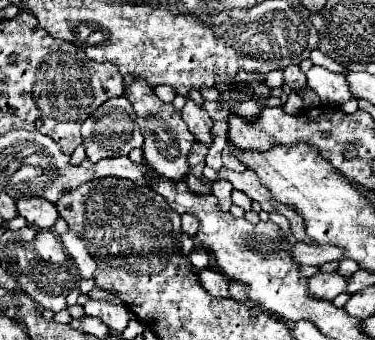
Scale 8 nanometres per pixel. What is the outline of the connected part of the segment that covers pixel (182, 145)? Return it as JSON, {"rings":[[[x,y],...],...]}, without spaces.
{"rings":[[[137,78],[135,82],[125,86],[125,98],[133,104],[137,112],[137,120],[143,132],[143,160],[161,176],[171,180],[181,180],[187,176],[187,152],[191,150],[191,144],[195,144],[195,136],[187,130],[181,112],[175,110],[171,104],[163,104],[153,88],[143,80]]]}

